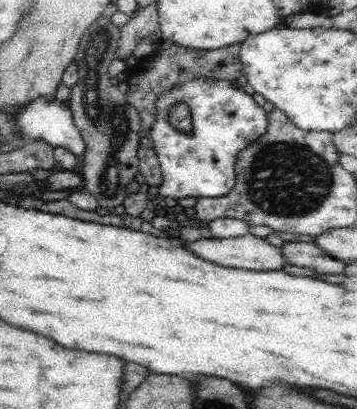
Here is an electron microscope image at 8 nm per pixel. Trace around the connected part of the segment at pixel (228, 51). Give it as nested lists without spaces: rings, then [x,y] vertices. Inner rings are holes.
[[[162,40],[157,49],[149,55],[143,56],[134,65],[127,68],[126,82],[129,86],[124,96],[127,103],[134,107],[139,114],[138,131],[138,158],[139,171],[146,178],[147,185],[159,185],[163,181],[163,170],[160,167],[157,152],[152,147],[151,129],[155,127],[156,107],[155,103],[161,93],[176,89],[177,86],[191,82],[192,79],[215,79],[215,81],[236,82],[242,76],[240,64],[240,45],[229,44],[219,49],[200,50],[180,46],[170,41]]]

